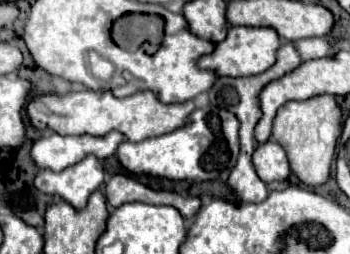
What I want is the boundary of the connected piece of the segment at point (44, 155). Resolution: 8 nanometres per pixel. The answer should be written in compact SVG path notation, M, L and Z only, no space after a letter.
M115 130L107 136L49 134L49 136L33 142L31 160L41 170L49 168L53 172L59 172L67 166L81 162L87 154L95 154L99 160L105 160L117 150L117 146L123 140L125 140L125 136L121 132L115 132Z

